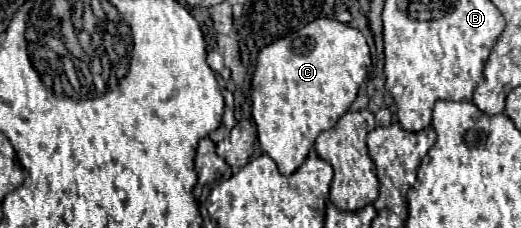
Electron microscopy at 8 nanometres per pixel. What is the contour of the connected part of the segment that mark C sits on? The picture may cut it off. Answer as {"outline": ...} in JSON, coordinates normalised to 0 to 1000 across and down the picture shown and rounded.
{"outline":[[[614,75],[580,118],[576,136],[530,189],[507,206],[495,241],[491,311],[484,329],[484,522],[495,557],[495,618],[507,671],[514,671],[541,768],[564,759],[580,706],[591,689],[607,601],[641,557],[649,522],[672,478],[676,443],[687,417],[691,373],[706,346],[706,303],[714,294],[710,215],[699,154],[645,83]]]}

